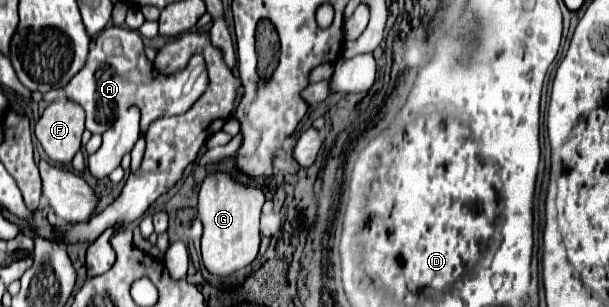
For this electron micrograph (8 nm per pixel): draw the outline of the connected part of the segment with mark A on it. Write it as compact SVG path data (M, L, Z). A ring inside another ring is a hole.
M111 26L103 30L91 44L87 64L81 72L65 86L65 96L79 104L85 114L85 128L91 134L103 134L107 128L113 126L117 116L131 104L137 104L140 109L140 132L147 132L149 124L159 116L175 116L187 112L195 100L207 88L207 70L205 60L201 56L193 56L189 66L183 72L173 76L159 76L153 70L153 64L147 62L143 52L143 40L135 30ZM139 42L141 42L141 56L139 56Z

